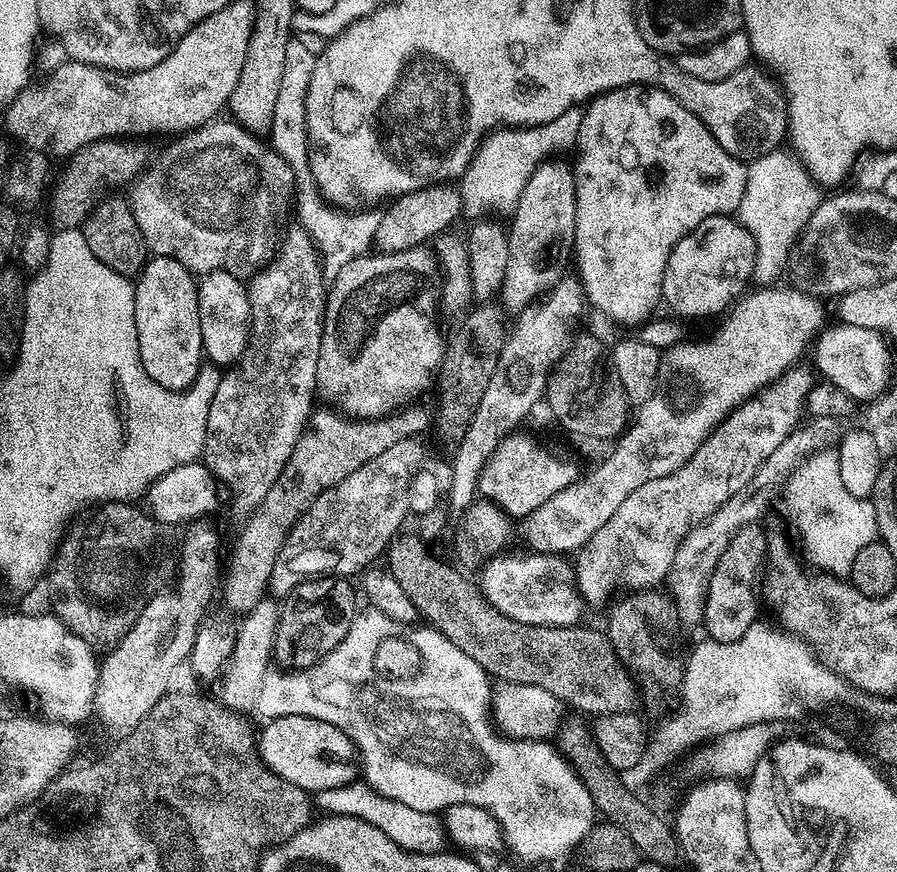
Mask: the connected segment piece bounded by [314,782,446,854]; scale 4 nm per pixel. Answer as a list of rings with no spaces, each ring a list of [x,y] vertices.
[[[367,783],[339,784],[337,788],[315,793],[314,800],[321,808],[321,813],[330,816],[362,818],[366,822],[370,822],[370,826],[378,826],[378,830],[382,830],[382,834],[386,834],[391,840],[398,842],[398,846],[402,846],[407,852],[430,854],[439,852],[445,847],[446,832],[437,813],[426,812],[423,808],[414,806],[402,806],[402,802],[385,800],[383,796],[369,788]]]

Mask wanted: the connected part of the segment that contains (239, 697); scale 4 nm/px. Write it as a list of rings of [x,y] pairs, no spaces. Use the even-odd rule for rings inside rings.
[[[272,598],[259,600],[252,611],[243,617],[244,620],[238,625],[236,633],[236,645],[233,654],[228,660],[222,673],[224,682],[224,707],[231,709],[237,714],[248,714],[252,708],[255,709],[260,703],[260,691],[265,680],[270,675],[268,663],[273,663],[273,644],[276,640],[276,628],[279,626],[281,609],[276,606],[277,601]]]

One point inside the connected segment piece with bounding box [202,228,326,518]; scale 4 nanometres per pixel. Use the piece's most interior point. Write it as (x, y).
(259, 412)

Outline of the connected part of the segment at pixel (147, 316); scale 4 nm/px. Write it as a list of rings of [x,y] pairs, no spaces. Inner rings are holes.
[[[151,257],[135,283],[135,326],[138,329],[140,361],[146,374],[163,389],[191,389],[201,375],[204,343],[198,318],[199,285],[195,275],[176,259]]]

